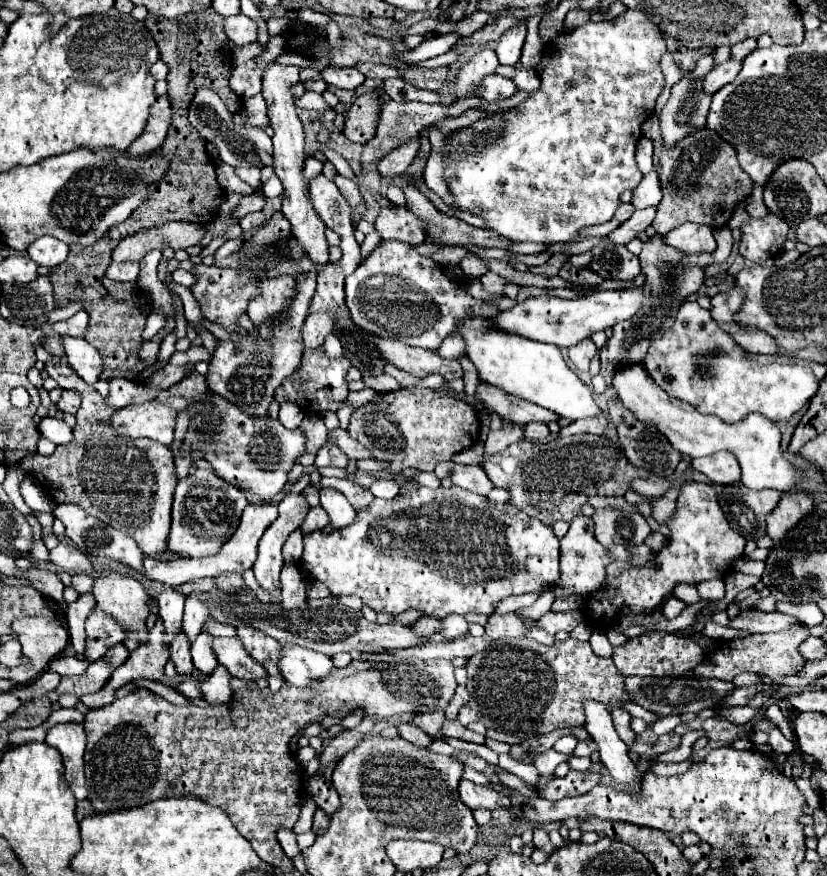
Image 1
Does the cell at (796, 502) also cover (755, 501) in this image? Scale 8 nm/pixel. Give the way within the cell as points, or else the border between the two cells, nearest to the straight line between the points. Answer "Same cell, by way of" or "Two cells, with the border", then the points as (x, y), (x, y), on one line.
Two cells, with the border (766, 535), (767, 517), (771, 515), (772, 510), (776, 508), (776, 506), (780, 503), (782, 493)

